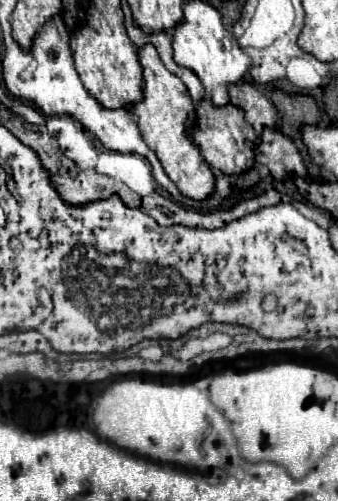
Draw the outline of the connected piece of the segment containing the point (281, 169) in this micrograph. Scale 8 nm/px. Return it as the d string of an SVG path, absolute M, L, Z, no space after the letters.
M265 129L261 135L261 145L257 147L257 163L263 163L269 167L271 175L277 181L285 181L291 175L299 175L303 179L307 177L307 169L303 165L303 159L293 145L293 141L285 135L281 135L277 129Z

